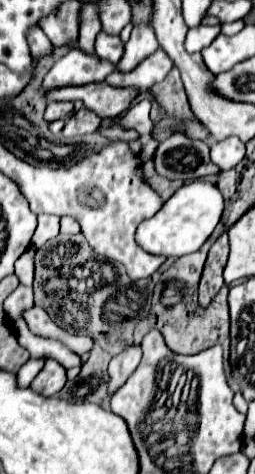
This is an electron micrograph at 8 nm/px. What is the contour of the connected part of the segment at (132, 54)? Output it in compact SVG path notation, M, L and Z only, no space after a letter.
M150 25L134 27L132 35L130 35L130 41L124 45L124 55L118 61L116 69L122 71L122 73L128 73L128 71L136 69L136 65L140 65L140 61L144 61L154 51L156 51L154 29Z

